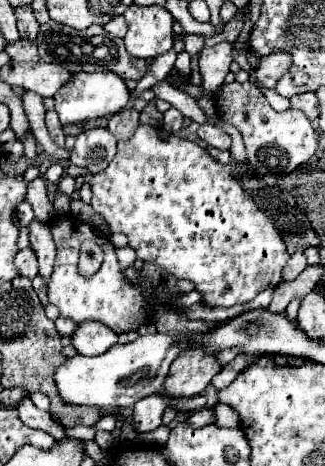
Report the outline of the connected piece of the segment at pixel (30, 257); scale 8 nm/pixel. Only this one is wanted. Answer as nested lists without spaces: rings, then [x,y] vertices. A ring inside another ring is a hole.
[[[30,247],[18,251],[16,255],[16,267],[20,271],[22,277],[28,277],[28,279],[34,279],[38,275],[38,263],[36,263],[36,257],[34,257],[34,251]]]

